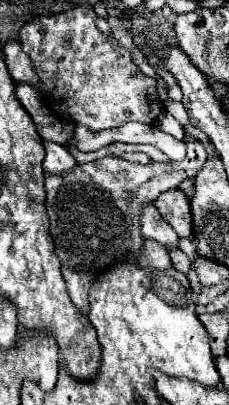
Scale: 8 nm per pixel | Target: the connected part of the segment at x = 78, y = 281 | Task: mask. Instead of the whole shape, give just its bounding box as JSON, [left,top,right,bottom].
[45,142,203,316]

